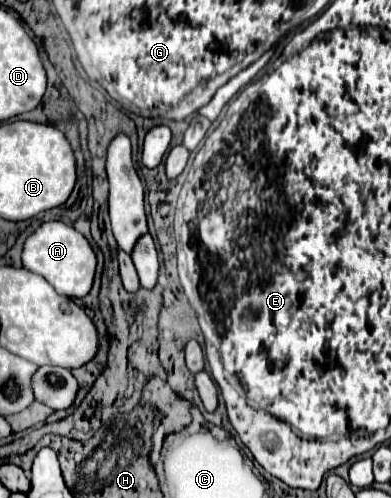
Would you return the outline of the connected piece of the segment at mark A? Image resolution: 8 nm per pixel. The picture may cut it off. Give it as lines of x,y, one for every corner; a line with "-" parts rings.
48,221
40,225
24,243
22,263
32,273
42,275
60,295
68,295
72,299
82,299
90,293
94,275
96,275
96,253
88,239
78,233
72,225
64,221

